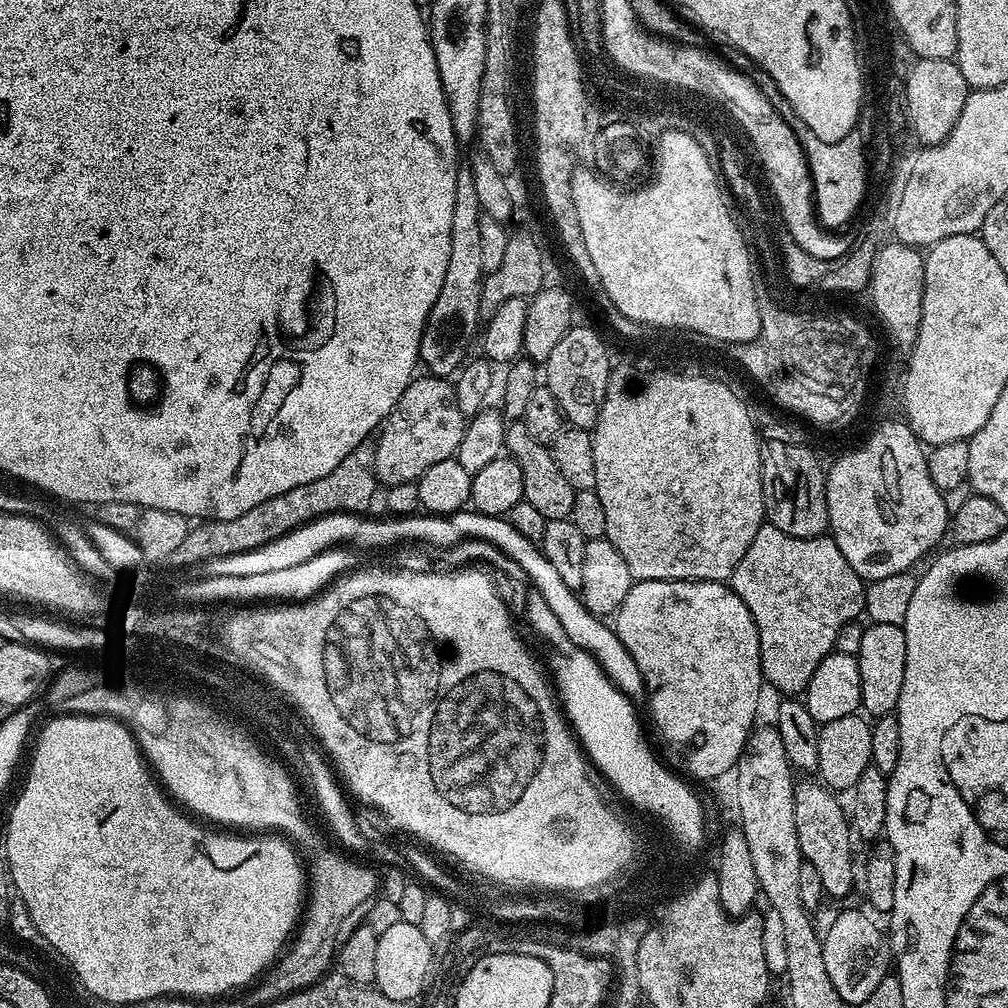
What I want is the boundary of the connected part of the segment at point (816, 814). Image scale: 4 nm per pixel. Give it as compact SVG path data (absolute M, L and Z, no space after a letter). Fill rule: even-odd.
M823 783L796 785L796 833L801 857L818 870L825 893L831 896L844 896L852 888L852 840L854 832L850 827L846 808Z

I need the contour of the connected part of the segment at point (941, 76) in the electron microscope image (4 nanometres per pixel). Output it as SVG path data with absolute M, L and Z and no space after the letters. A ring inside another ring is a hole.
M917 59L912 64L908 78L905 80L903 103L908 103L908 120L921 145L940 144L954 130L958 118L962 114L962 106L966 106L966 98L970 89L966 78L962 78L962 70L955 59L929 60Z

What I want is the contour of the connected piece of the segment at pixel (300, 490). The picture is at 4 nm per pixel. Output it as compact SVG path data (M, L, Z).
M361 446L356 448L326 478L317 478L315 482L306 482L306 486L294 486L294 490L286 490L286 494L278 494L274 498L266 498L266 502L258 502L254 510L246 510L246 514L238 514L238 518L229 520L206 520L189 527L185 540L174 550L171 558L173 565L184 568L213 560L226 558L226 554L242 554L256 547L266 546L283 535L290 534L296 528L311 526L324 516L347 512L351 514L367 513L372 503L377 503L378 481L372 463L375 447Z

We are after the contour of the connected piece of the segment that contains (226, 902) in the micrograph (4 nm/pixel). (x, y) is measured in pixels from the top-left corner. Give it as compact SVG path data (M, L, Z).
M60 714L57 717L44 729L39 729L36 738L40 742L40 753L36 755L32 784L28 784L28 792L24 792L20 808L16 808L16 816L6 820L8 870L13 876L19 903L26 902L33 907L29 916L34 926L72 967L90 996L100 1002L136 1004L139 1000L155 1001L157 998L220 998L225 995L223 992L232 992L243 984L251 985L281 955L301 919L299 899L303 896L304 877L298 870L295 847L276 834L227 836L224 830L211 832L208 828L199 828L195 819L187 820L183 811L175 812L168 805L169 797L154 779L145 753L140 751L135 736L121 721L107 716Z

